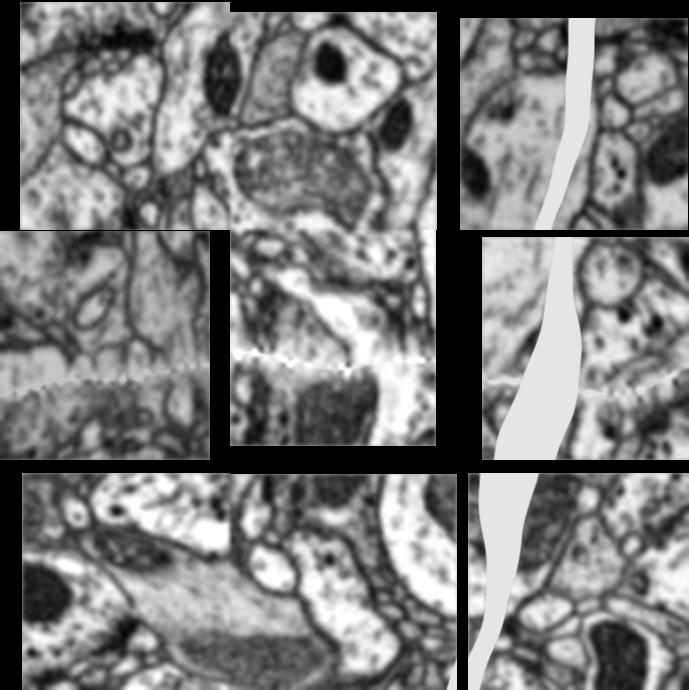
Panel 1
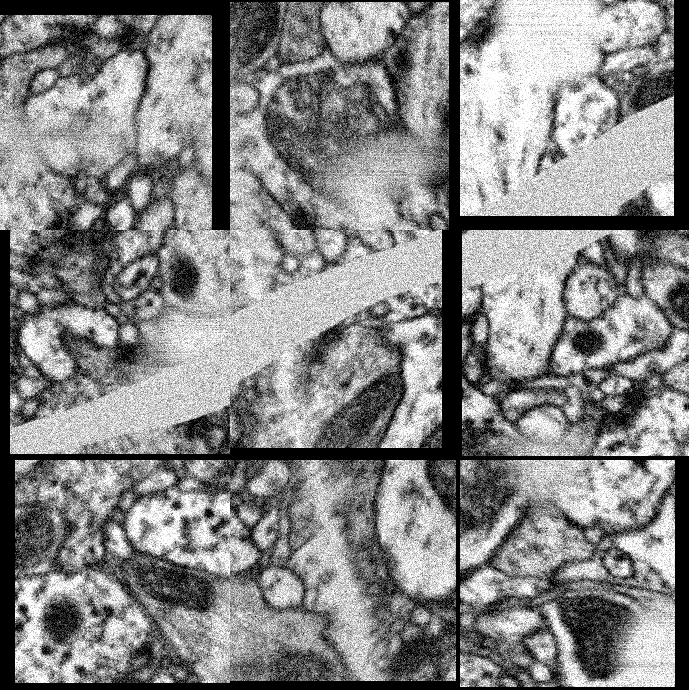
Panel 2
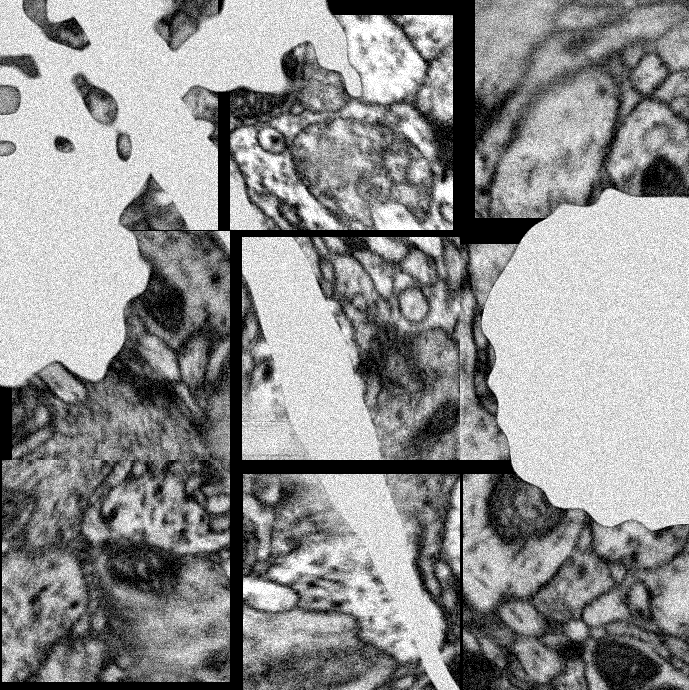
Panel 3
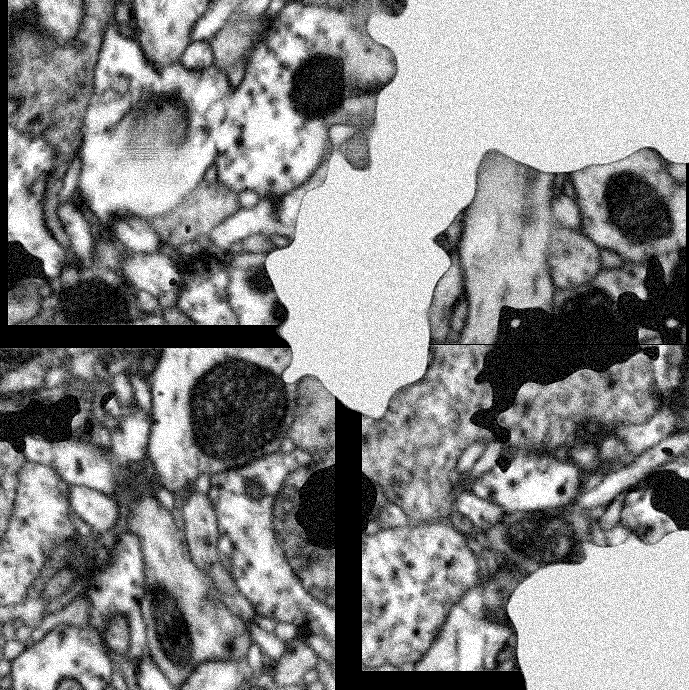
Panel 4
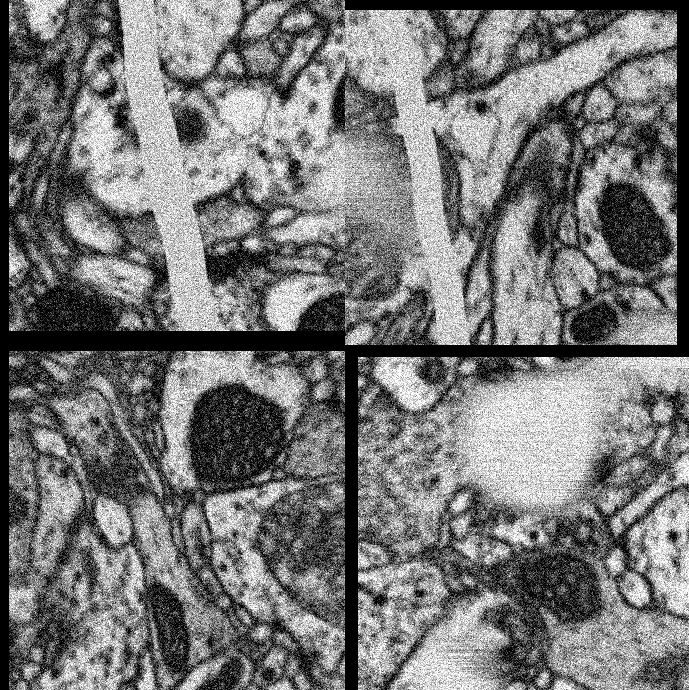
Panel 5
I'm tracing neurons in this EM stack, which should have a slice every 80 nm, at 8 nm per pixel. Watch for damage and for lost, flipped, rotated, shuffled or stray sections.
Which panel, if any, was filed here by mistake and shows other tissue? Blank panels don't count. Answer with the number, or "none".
none

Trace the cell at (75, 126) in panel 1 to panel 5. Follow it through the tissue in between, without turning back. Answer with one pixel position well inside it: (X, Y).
(114, 521)

